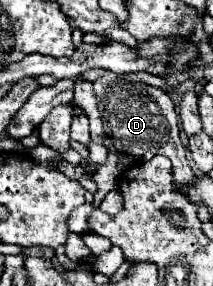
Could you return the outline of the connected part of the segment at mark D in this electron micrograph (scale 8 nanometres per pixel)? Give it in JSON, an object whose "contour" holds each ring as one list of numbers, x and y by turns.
{"contour":[[109,72,101,80,93,82,93,92,101,112,103,130,111,138,115,148,143,160,149,160,155,154,167,156,173,162,173,182,179,188,195,184,197,176,185,158,185,148,179,138,177,112,173,100,167,96,163,88,155,88,145,82,123,80,121,76]]}

